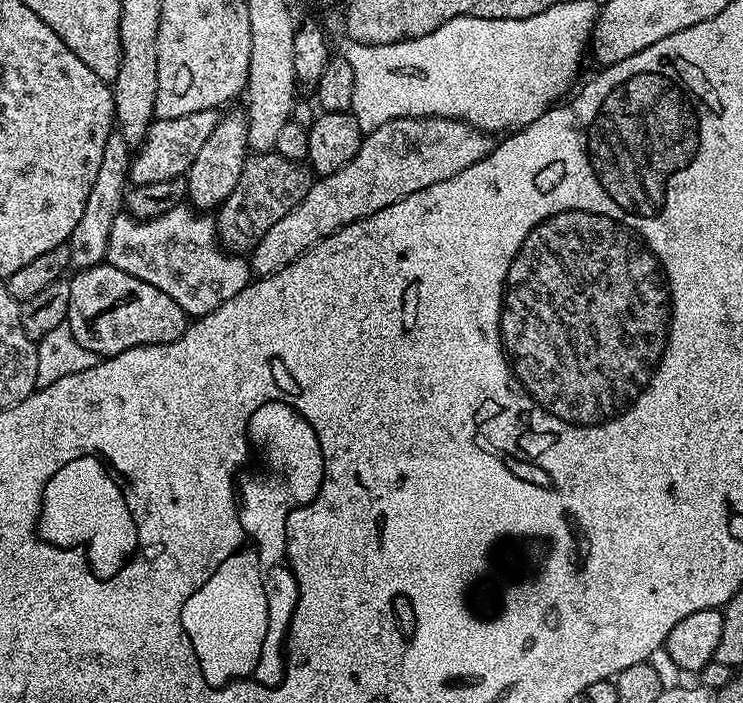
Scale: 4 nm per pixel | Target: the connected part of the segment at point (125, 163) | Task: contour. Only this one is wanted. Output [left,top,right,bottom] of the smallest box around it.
[68,130,133,268]

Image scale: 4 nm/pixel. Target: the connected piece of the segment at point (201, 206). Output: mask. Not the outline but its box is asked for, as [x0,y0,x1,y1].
[186,111,249,210]

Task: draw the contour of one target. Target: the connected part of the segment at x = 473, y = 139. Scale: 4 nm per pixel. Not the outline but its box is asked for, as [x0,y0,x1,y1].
[250,116,494,277]

